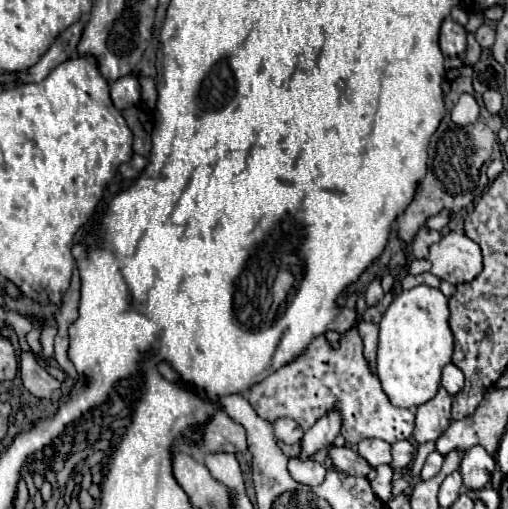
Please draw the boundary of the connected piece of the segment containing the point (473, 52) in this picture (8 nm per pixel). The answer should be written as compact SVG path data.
M467 32L467 56L463 60L465 66L473 66L481 56L481 46L479 42L475 40L475 34L473 32Z

